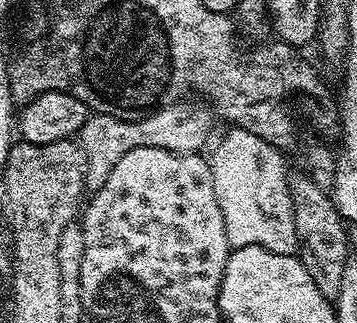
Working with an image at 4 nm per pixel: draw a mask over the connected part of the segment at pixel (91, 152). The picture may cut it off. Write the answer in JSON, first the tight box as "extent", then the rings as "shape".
{"extent":[79,102,215,192],"shape":[[[189,102],[172,103],[170,107],[161,107],[158,111],[143,115],[139,119],[120,119],[110,115],[90,114],[79,132],[80,145],[87,153],[86,188],[90,192],[98,191],[103,181],[107,181],[107,173],[115,169],[115,161],[119,161],[123,153],[131,153],[131,149],[154,147],[184,155],[204,152],[205,142],[213,131],[215,115],[204,102]]]}

